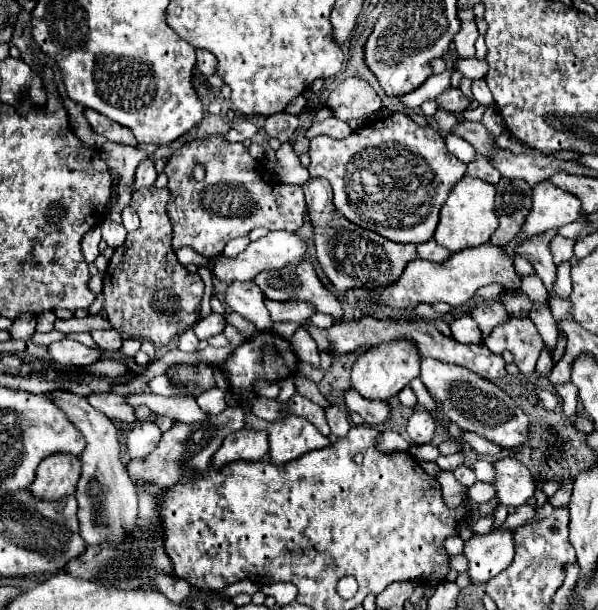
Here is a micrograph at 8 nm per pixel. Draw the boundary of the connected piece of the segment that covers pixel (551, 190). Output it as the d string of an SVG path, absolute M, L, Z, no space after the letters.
M541 181L533 187L533 205L521 225L521 231L513 241L509 241L503 251L507 257L515 257L515 247L533 235L541 235L549 229L559 229L581 215L581 205L577 197L559 189L551 181Z

